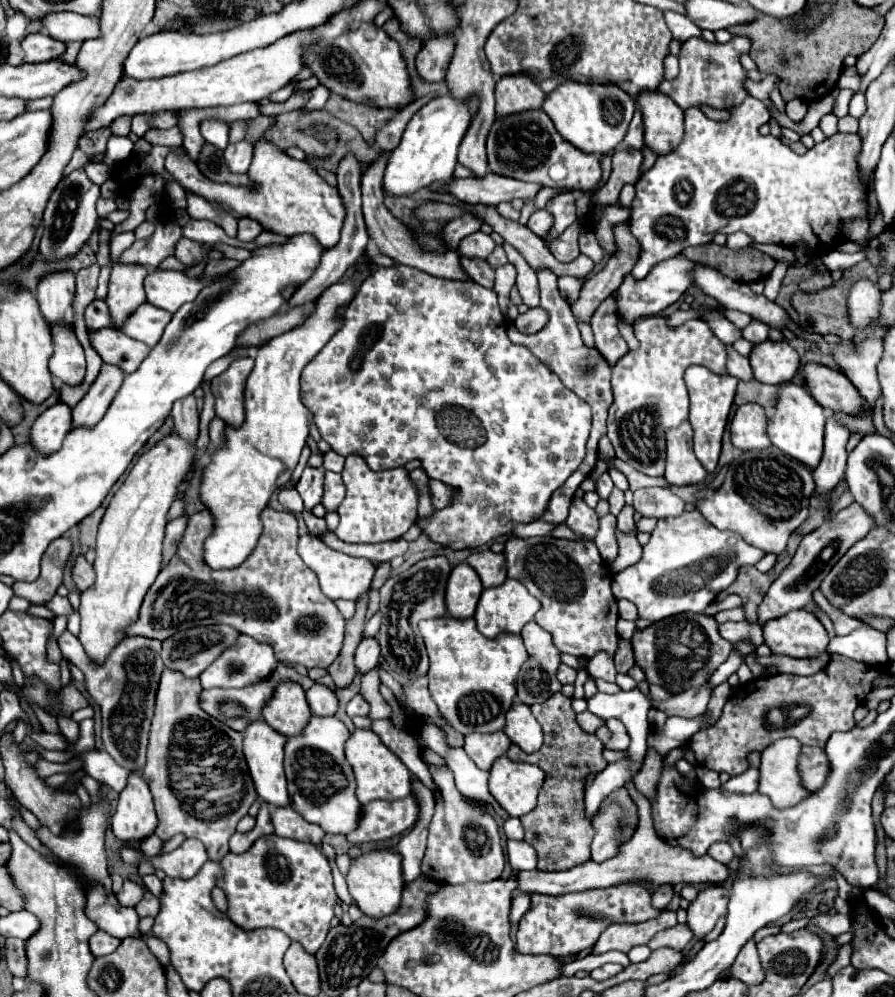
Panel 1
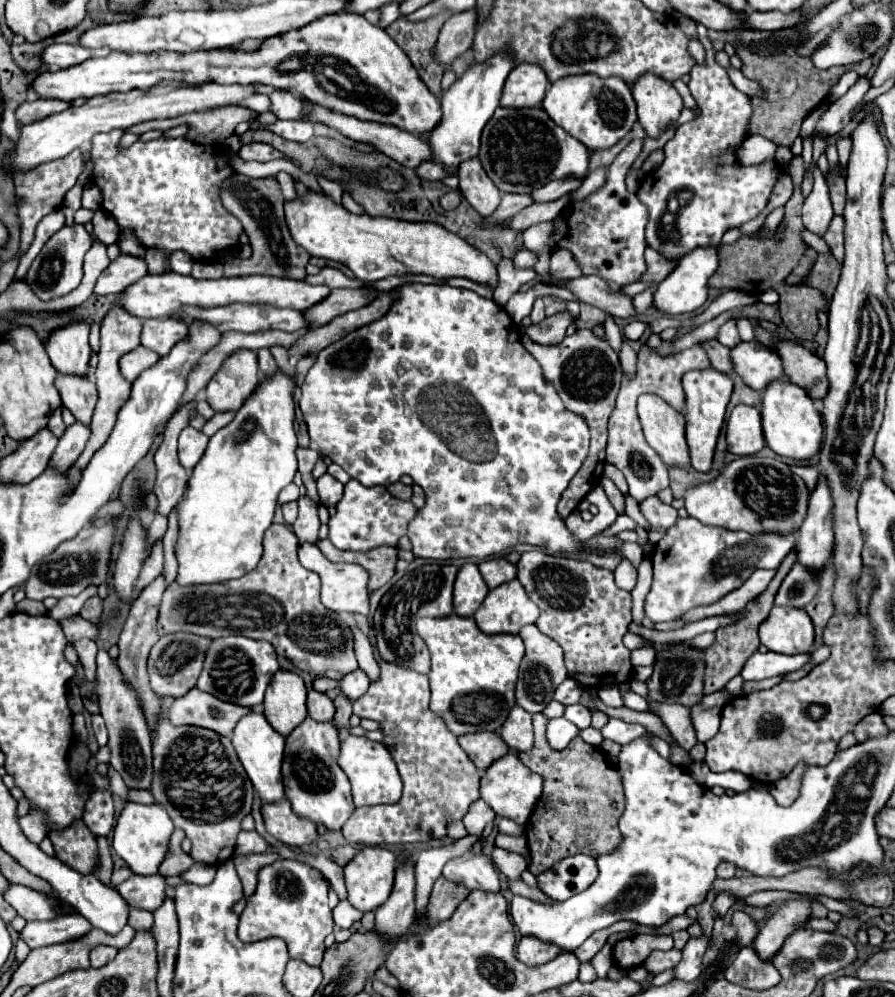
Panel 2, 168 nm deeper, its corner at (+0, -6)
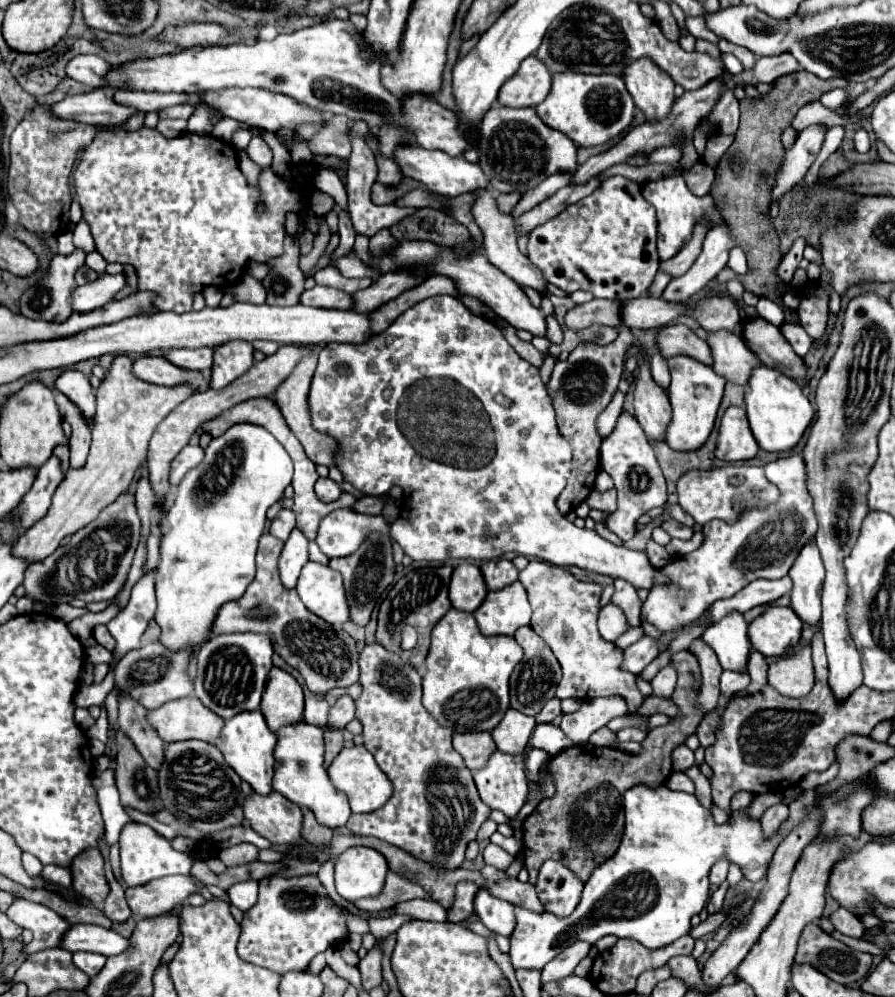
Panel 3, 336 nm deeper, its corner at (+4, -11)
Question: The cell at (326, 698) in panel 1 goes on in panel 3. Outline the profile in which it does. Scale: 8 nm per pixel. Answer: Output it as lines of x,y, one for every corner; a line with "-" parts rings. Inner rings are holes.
303,687
305,691
305,721
317,727
325,727
327,725
327,713
329,713
329,703
325,701
325,697
321,693
311,693
307,687

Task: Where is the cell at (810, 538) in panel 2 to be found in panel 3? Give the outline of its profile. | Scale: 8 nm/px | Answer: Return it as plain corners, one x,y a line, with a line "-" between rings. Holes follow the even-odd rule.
807,545
799,559
795,561
795,567
789,571
793,579
791,589
791,609
799,615
803,623
819,625
821,621
821,585
823,585
823,561
819,559
817,545

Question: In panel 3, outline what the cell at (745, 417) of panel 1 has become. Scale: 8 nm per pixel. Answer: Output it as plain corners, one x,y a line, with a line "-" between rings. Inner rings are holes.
729,407
719,425
715,457
721,461
747,461
759,451
743,407

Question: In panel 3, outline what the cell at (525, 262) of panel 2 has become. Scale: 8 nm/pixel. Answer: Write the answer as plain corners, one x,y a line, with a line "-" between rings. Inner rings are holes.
615,175
597,191
567,207
529,235
529,259
559,289
591,291
601,299
635,299
647,293
659,269
655,207
641,195
641,185

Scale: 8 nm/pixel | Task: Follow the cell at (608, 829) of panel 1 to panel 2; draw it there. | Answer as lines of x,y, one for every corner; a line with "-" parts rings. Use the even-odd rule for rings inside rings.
587,854
569,856
563,862
557,862
555,868
547,870
543,878
539,878
539,888
557,902
565,902
567,898
589,888
597,878
597,860

